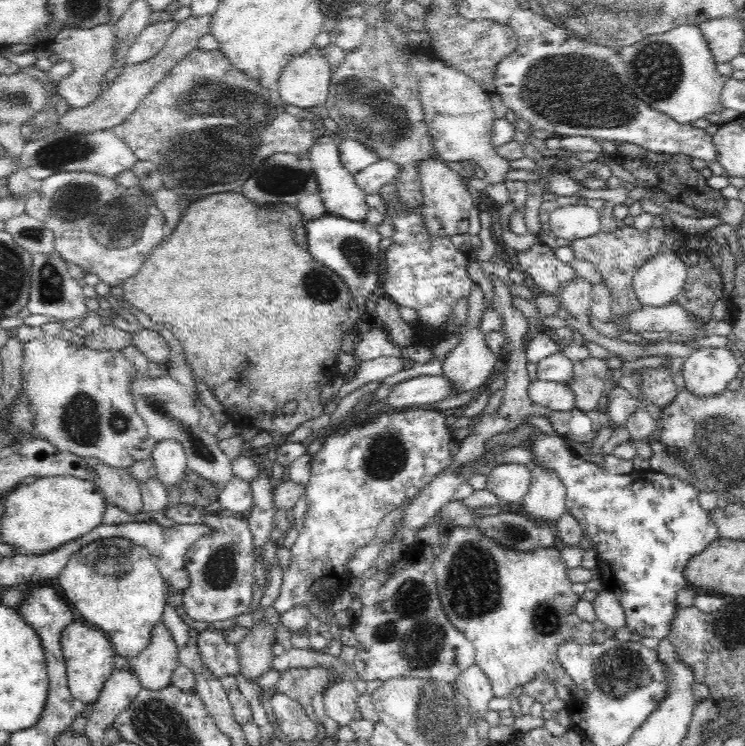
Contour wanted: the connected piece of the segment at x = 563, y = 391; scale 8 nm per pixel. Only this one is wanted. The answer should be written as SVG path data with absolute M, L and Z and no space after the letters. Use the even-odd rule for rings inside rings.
M536 379L529 381L527 393L530 400L552 410L568 412L576 408L574 392L565 383Z

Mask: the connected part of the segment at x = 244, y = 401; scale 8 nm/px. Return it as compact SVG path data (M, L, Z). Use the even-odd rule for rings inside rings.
M224 192L224 194L206 196L206 198L200 197L200 200L191 202L172 234L148 255L138 274L121 285L124 300L142 310L144 314L148 314L156 324L165 325L174 333L174 336L182 343L187 363L193 370L194 376L208 385L216 400L224 406L234 422L252 424L252 427L259 427L264 431L276 430L285 436L294 432L306 420L312 420L323 414L325 405L320 401L320 392L325 384L340 375L336 366L341 353L342 338L362 317L358 303L353 300L346 282L309 254L304 224L306 221L301 213L294 206L286 203L256 206L240 192ZM290 400L296 400L297 404L293 415L282 412L282 408Z

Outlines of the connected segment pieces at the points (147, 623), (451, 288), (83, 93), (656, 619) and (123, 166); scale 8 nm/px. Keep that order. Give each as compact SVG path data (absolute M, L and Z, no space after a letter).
M122 537L96 539L83 546L69 557L68 564L54 580L63 598L76 608L88 626L103 630L110 639L113 649L121 656L133 660L146 648L157 622L162 621L162 612L166 606L167 582L153 563L151 554L131 540Z
M394 182L382 186L379 190L384 207L385 223L392 224L394 236L392 246L382 252L383 266L381 293L398 306L414 308L418 319L413 327L419 330L422 339L426 339L424 348L432 349L435 341L441 338L442 324L447 322L459 298L468 296L473 288L473 281L467 272L469 256L462 253L448 236L433 236L426 229L421 210L403 212L399 204Z
M110 23L101 24L94 28L63 28L52 41L49 46L53 54L53 58L39 58L35 62L35 66L44 72L48 72L53 65L55 59L67 60L72 63L72 72L56 84L57 92L62 98L66 99L68 106L71 108L84 108L88 104L92 104L102 90L110 84L104 84L102 80L106 76L106 72L114 65L114 52L118 46L118 40L114 36L115 25Z
M536 429L533 435L521 444L533 440L531 451L534 458L531 462L536 461L536 465L554 469L558 479L565 485L566 511L578 519L582 536L587 535L593 542L603 588L618 597L618 602L624 608L629 630L642 637L649 636L660 641L669 635L675 608L678 606L678 590L690 586L684 576L686 564L713 540L719 538L718 529L709 511L700 505L699 491L692 484L686 484L678 477L656 472L652 468L634 470L623 475L610 472L566 449L562 439L564 436L560 436L555 430L552 434L545 434Z
M53 129L53 132L46 137L26 142L19 160L18 168L25 170L37 181L44 180L51 174L64 172L69 167L78 171L102 175L106 178L114 178L124 170L132 168L139 161L134 151L122 139L119 139L112 129L82 133Z

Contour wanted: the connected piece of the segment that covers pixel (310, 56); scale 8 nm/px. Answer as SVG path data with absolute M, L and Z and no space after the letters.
M314 47L290 58L280 73L278 91L285 105L312 108L327 101L331 76L328 61Z

